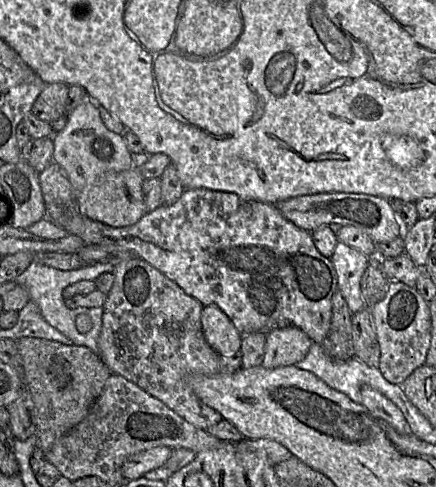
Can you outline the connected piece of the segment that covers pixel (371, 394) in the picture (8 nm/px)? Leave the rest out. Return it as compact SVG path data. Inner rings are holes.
M364 386L361 389L362 405L373 415L386 421L400 434L411 434L410 427L399 408L388 398L372 389Z

